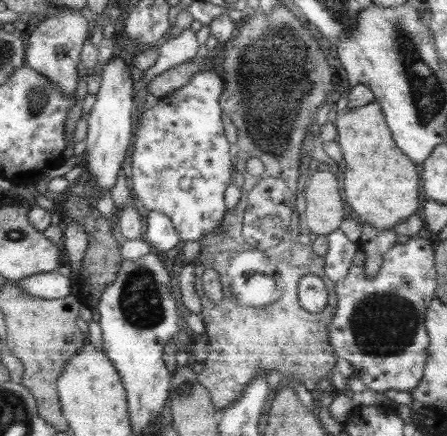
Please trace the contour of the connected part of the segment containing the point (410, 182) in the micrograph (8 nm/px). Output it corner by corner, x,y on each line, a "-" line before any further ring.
373,100
360,107
346,106
343,110
337,110
333,126
336,129
336,144
344,159
342,191
347,212
359,223
367,223
376,229
393,229
398,222
408,219
418,209
419,168
395,147
378,102

